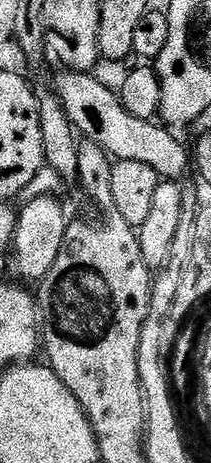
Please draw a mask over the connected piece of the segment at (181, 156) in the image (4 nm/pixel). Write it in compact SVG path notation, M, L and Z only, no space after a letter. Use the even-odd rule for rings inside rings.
M67 70L56 82L58 98L61 99L64 109L68 113L70 123L75 132L82 139L100 145L110 154L111 160L140 161L156 169L159 180L178 181L186 170L191 170L190 159L184 148L178 144L178 139L169 126L158 121L132 117L128 109L124 109L119 92L110 87L105 87L95 76L90 73Z

